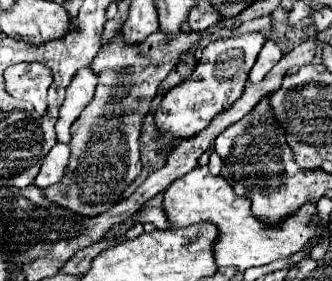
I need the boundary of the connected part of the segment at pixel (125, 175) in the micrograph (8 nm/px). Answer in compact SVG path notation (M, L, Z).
M157 31L145 41L131 45L125 41L123 33L105 41L91 63L99 77L95 97L71 125L71 157L65 175L57 185L43 189L43 195L51 203L83 217L97 217L121 201L123 191L141 175L139 133L143 115L149 113L151 99L169 71L173 71L181 57L193 51L203 37L211 39L207 31L191 31L167 41Z

